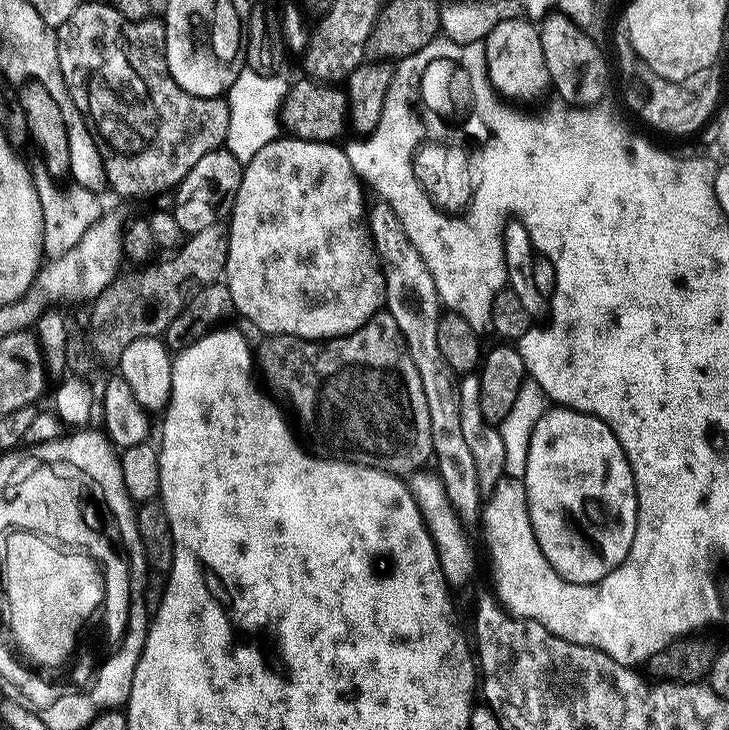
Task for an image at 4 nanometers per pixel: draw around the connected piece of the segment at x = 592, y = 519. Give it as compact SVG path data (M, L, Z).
M563 406L549 407L549 412L537 422L532 428L532 437L528 440L528 457L524 460L524 472L522 479L526 490L528 491L528 509L530 510L530 522L534 526L534 534L538 538L538 546L550 562L550 566L556 573L563 578L575 584L597 584L610 570L614 570L626 558L627 550L624 544L634 542L634 530L636 528L600 528L600 496L608 496L608 504L616 504L616 512L636 512L636 488L592 488L592 424L584 424L584 412L575 412L573 408Z

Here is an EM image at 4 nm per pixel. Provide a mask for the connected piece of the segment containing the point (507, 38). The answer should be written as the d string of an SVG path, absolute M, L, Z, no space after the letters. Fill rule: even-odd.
M521 18L498 22L494 30L490 30L490 34L484 37L483 44L488 81L501 97L511 98L513 101L532 100L535 96L543 94L544 87L546 89L549 87L540 29L533 21Z

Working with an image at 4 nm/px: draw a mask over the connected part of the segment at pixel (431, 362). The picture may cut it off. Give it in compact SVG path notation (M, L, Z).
M389 203L378 204L376 209L368 212L368 229L380 256L380 267L384 269L384 304L394 322L398 322L402 338L408 342L410 358L414 358L414 366L418 366L422 378L422 390L426 390L435 471L444 483L454 511L465 525L471 526L475 520L477 523L481 519L482 497L478 490L478 474L474 471L474 457L462 435L458 384L446 358L442 358L442 350L438 350L438 322L442 315L440 295L426 262L422 262L418 250L404 233L404 226L394 209Z

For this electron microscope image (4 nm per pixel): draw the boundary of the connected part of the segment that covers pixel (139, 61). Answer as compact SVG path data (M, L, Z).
M86 2L56 29L58 62L64 84L77 100L77 108L90 126L132 124L136 106L144 106L152 120L162 120L164 154L152 154L146 168L142 158L136 162L104 162L107 187L120 196L148 196L163 188L173 189L202 158L224 144L230 114L227 99L218 96L191 96L174 82L166 62L166 30L160 18L131 20L122 18L111 3Z

